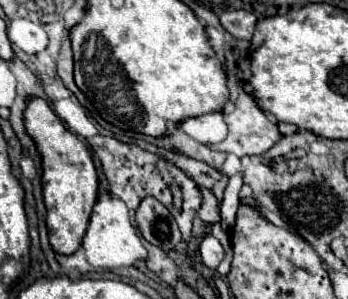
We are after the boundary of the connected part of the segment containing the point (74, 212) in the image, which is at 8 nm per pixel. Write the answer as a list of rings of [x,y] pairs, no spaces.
[[[31,99],[27,103],[25,109],[25,127],[27,133],[35,139],[37,149],[43,157],[43,197],[45,197],[45,207],[47,207],[47,229],[49,229],[49,243],[53,247],[55,253],[59,255],[71,255],[79,249],[83,235],[87,231],[89,225],[89,217],[93,213],[93,205],[97,203],[97,193],[99,193],[99,177],[91,159],[89,149],[85,147],[85,143],[81,143],[71,131],[65,129],[65,125],[59,121],[59,117],[51,111],[51,107],[47,105],[47,101],[43,99]]]

